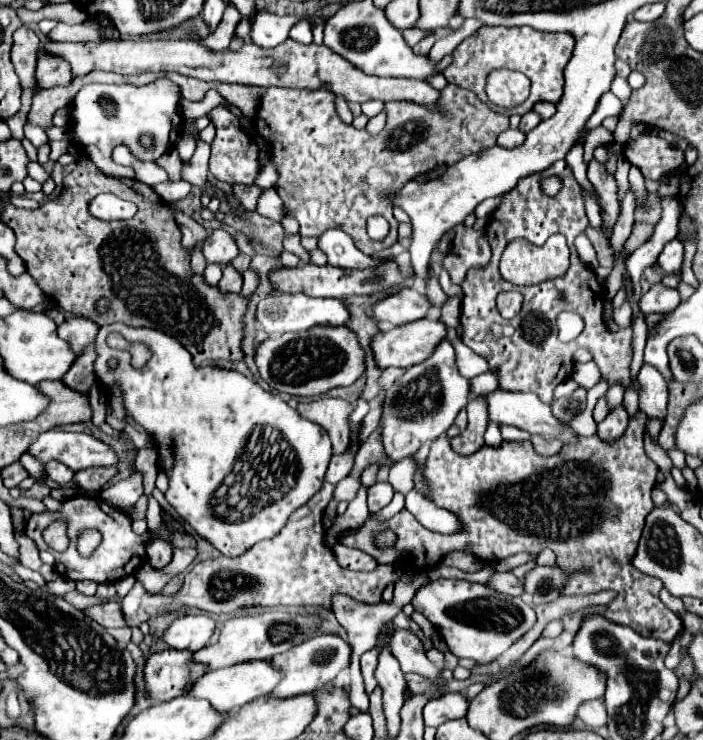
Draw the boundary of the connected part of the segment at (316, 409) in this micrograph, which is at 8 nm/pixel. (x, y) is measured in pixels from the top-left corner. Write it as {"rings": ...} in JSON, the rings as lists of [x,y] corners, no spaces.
{"rings":[[[322,397],[310,403],[298,405],[300,417],[314,421],[326,429],[336,455],[340,455],[348,447],[350,431],[348,431],[346,417],[349,417],[352,409],[354,409],[353,404],[344,399],[332,399],[332,397]]]}

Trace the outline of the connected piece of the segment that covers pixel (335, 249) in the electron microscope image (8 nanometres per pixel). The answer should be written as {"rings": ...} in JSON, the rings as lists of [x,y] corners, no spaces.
{"rings":[[[328,229],[318,237],[318,249],[326,253],[328,263],[334,267],[346,267],[346,269],[366,269],[370,265],[378,265],[382,259],[374,259],[364,255],[352,239],[342,229]]]}

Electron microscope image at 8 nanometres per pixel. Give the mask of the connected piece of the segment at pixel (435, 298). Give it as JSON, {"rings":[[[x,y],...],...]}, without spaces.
{"rings":[[[430,265],[430,271],[428,271],[428,281],[426,281],[426,297],[434,307],[442,307],[444,301],[446,301],[446,293],[442,291],[442,287],[438,283],[432,265]]]}

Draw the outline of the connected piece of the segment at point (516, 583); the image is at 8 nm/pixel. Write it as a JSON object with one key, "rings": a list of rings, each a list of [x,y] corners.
{"rings":[[[510,571],[508,573],[494,573],[488,579],[488,585],[492,585],[496,591],[500,593],[508,593],[508,595],[522,595],[522,583],[518,577],[514,577]]]}

